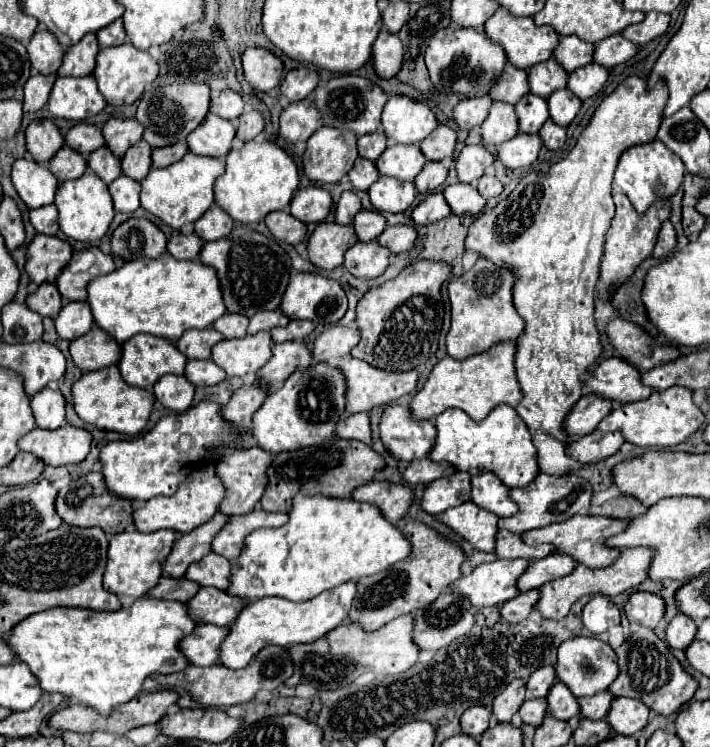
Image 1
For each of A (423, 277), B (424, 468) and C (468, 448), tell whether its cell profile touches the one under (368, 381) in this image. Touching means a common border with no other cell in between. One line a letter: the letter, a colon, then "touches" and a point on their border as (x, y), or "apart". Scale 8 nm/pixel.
A: touches (381, 368)
B: apart
C: apart

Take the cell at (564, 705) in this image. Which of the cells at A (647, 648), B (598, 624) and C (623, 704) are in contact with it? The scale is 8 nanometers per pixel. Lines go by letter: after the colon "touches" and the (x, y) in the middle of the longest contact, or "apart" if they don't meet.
A: apart
B: apart
C: apart

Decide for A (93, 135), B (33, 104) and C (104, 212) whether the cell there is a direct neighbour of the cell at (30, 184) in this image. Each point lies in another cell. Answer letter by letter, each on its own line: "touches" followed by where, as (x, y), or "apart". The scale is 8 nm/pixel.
A: apart
B: apart
C: touches (56, 193)

